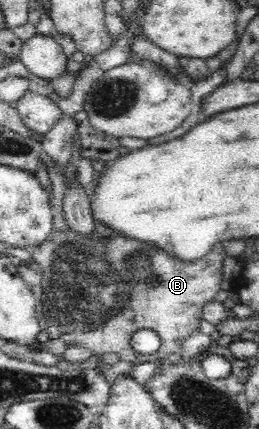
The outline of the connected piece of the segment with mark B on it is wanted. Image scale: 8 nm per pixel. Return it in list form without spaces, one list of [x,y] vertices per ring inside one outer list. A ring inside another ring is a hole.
[[[69,226],[67,230],[55,230],[52,232],[52,236],[49,237],[43,244],[40,244],[37,248],[33,248],[30,251],[31,258],[29,262],[35,262],[34,267],[41,268],[41,288],[42,296],[39,298],[39,310],[41,310],[41,326],[44,333],[44,338],[62,338],[64,342],[71,343],[77,342],[93,352],[93,355],[105,354],[105,352],[113,352],[117,354],[119,360],[125,360],[125,362],[131,362],[131,364],[137,365],[144,361],[156,361],[172,356],[173,350],[175,350],[175,344],[177,340],[185,338],[195,330],[198,330],[199,320],[202,319],[201,306],[205,304],[207,300],[213,300],[214,295],[221,289],[221,262],[226,257],[225,252],[223,252],[223,246],[221,244],[215,244],[205,256],[199,256],[193,258],[193,260],[185,260],[184,257],[179,257],[175,252],[169,252],[165,248],[161,248],[159,244],[155,244],[149,240],[139,240],[138,238],[133,238],[125,235],[125,233],[119,233],[119,231],[113,232],[111,238],[99,238],[97,234],[93,233],[77,233],[72,226]],[[140,330],[153,330],[153,332],[159,335],[159,348],[157,352],[153,354],[141,354],[137,352],[131,346],[131,338],[133,338],[133,333]]]

